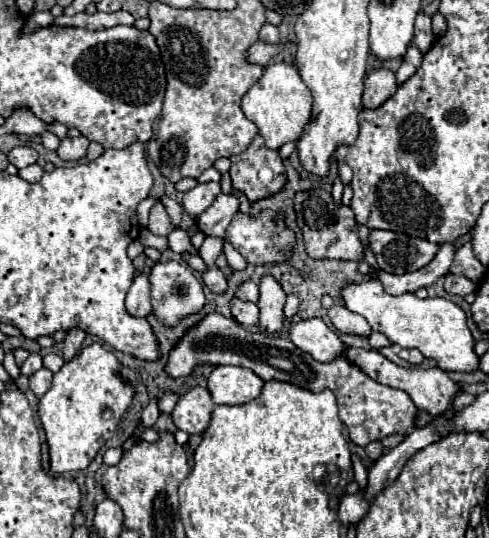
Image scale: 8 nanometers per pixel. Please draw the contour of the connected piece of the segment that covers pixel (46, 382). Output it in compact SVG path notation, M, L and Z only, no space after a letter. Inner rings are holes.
M40 368L38 372L34 372L30 378L30 390L40 398L46 394L46 390L50 388L52 384L52 372L48 368Z

